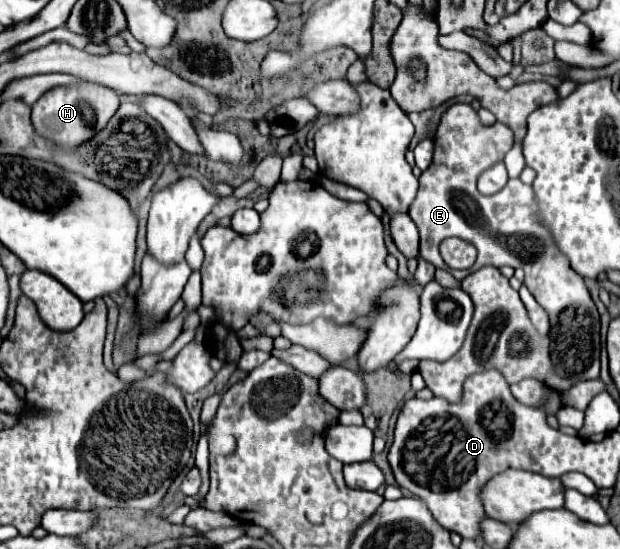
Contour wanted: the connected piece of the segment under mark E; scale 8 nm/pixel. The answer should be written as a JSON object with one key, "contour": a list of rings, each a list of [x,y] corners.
{"contour":[[[453,103],[441,115],[433,143],[433,161],[419,177],[419,193],[409,209],[411,217],[395,215],[391,219],[391,235],[397,249],[407,259],[419,255],[439,269],[445,267],[445,259],[451,267],[447,271],[457,281],[485,265],[521,267],[525,271],[527,289],[551,317],[551,361],[557,375],[571,377],[575,381],[599,379],[601,345],[597,307],[583,283],[583,277],[571,269],[567,255],[559,251],[551,231],[541,223],[533,187],[523,185],[521,181],[511,181],[495,195],[481,195],[477,191],[477,177],[495,165],[495,153],[507,153],[513,147],[513,131],[499,121],[495,125],[483,125],[469,103]]]}

